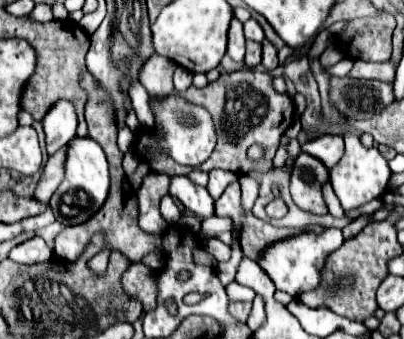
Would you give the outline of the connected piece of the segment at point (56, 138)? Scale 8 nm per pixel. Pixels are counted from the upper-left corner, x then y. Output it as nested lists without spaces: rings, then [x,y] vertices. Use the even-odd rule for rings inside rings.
[[[58,99],[42,119],[42,129],[46,135],[46,151],[54,155],[76,135],[76,111],[66,99]]]

